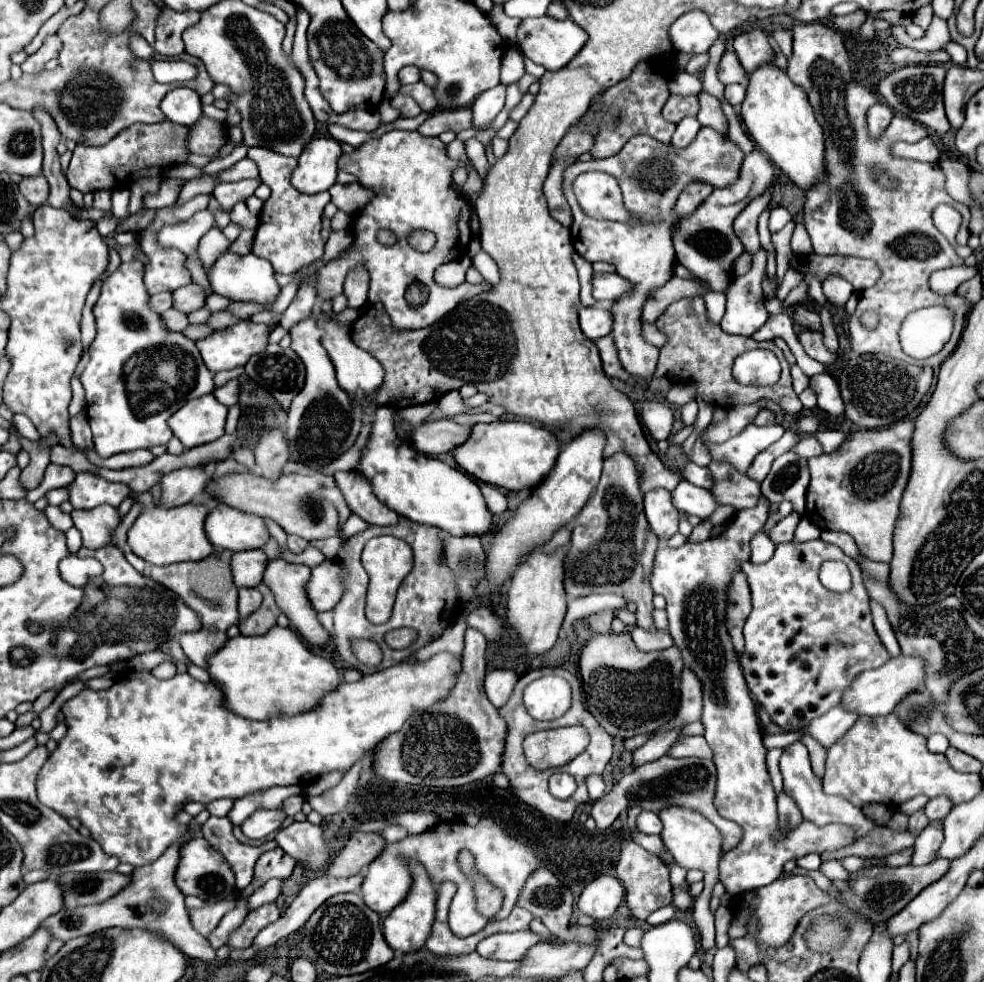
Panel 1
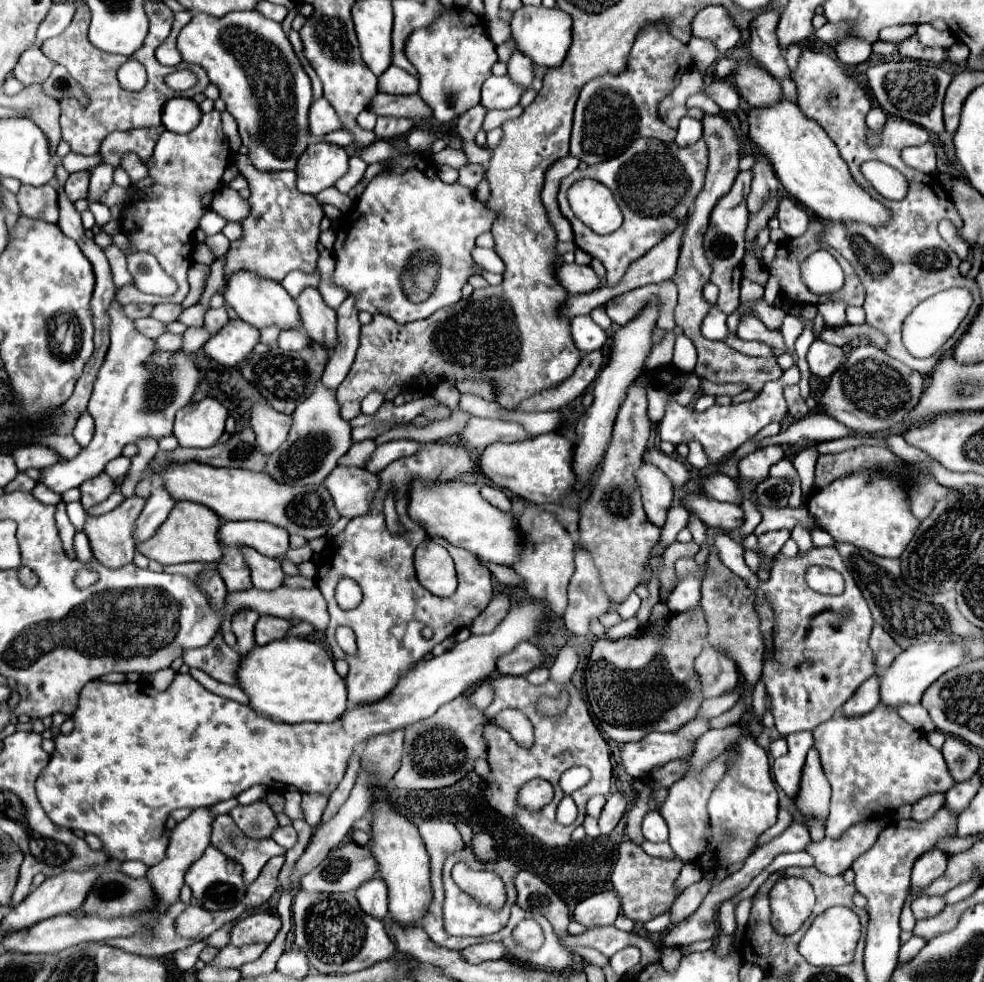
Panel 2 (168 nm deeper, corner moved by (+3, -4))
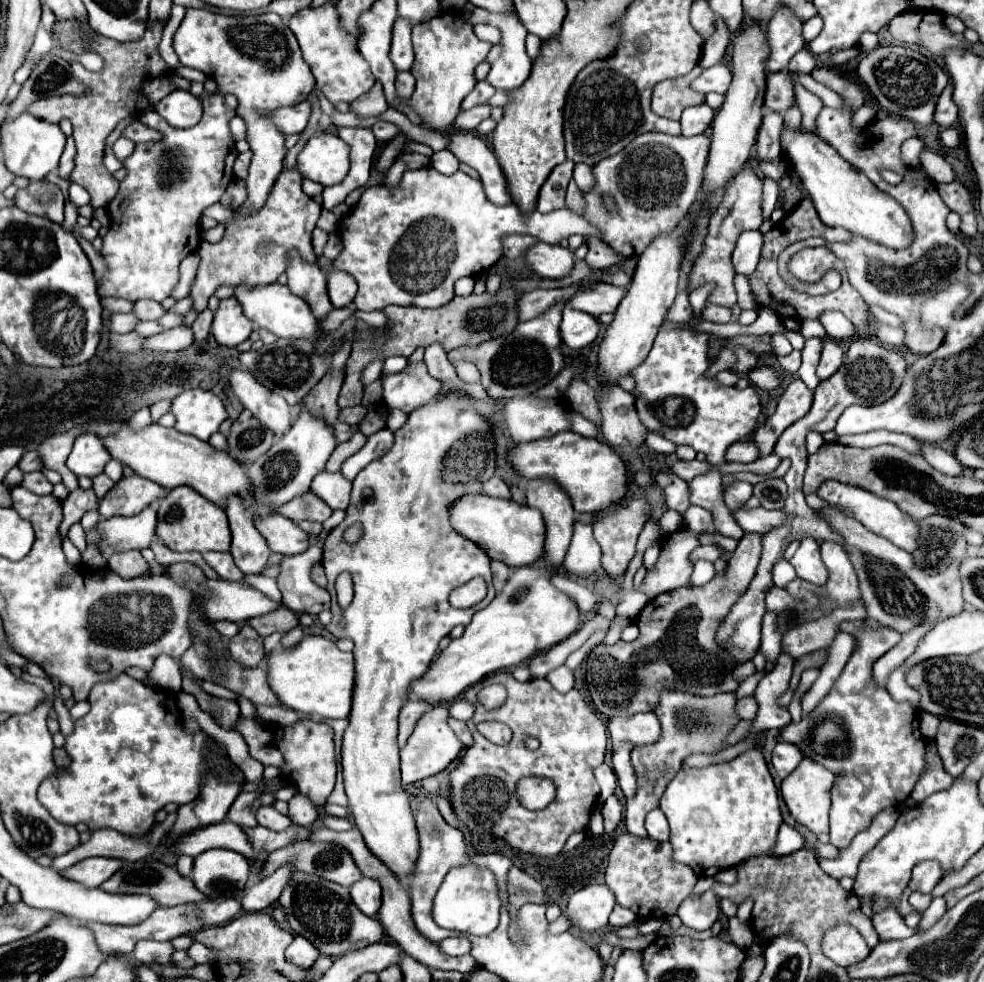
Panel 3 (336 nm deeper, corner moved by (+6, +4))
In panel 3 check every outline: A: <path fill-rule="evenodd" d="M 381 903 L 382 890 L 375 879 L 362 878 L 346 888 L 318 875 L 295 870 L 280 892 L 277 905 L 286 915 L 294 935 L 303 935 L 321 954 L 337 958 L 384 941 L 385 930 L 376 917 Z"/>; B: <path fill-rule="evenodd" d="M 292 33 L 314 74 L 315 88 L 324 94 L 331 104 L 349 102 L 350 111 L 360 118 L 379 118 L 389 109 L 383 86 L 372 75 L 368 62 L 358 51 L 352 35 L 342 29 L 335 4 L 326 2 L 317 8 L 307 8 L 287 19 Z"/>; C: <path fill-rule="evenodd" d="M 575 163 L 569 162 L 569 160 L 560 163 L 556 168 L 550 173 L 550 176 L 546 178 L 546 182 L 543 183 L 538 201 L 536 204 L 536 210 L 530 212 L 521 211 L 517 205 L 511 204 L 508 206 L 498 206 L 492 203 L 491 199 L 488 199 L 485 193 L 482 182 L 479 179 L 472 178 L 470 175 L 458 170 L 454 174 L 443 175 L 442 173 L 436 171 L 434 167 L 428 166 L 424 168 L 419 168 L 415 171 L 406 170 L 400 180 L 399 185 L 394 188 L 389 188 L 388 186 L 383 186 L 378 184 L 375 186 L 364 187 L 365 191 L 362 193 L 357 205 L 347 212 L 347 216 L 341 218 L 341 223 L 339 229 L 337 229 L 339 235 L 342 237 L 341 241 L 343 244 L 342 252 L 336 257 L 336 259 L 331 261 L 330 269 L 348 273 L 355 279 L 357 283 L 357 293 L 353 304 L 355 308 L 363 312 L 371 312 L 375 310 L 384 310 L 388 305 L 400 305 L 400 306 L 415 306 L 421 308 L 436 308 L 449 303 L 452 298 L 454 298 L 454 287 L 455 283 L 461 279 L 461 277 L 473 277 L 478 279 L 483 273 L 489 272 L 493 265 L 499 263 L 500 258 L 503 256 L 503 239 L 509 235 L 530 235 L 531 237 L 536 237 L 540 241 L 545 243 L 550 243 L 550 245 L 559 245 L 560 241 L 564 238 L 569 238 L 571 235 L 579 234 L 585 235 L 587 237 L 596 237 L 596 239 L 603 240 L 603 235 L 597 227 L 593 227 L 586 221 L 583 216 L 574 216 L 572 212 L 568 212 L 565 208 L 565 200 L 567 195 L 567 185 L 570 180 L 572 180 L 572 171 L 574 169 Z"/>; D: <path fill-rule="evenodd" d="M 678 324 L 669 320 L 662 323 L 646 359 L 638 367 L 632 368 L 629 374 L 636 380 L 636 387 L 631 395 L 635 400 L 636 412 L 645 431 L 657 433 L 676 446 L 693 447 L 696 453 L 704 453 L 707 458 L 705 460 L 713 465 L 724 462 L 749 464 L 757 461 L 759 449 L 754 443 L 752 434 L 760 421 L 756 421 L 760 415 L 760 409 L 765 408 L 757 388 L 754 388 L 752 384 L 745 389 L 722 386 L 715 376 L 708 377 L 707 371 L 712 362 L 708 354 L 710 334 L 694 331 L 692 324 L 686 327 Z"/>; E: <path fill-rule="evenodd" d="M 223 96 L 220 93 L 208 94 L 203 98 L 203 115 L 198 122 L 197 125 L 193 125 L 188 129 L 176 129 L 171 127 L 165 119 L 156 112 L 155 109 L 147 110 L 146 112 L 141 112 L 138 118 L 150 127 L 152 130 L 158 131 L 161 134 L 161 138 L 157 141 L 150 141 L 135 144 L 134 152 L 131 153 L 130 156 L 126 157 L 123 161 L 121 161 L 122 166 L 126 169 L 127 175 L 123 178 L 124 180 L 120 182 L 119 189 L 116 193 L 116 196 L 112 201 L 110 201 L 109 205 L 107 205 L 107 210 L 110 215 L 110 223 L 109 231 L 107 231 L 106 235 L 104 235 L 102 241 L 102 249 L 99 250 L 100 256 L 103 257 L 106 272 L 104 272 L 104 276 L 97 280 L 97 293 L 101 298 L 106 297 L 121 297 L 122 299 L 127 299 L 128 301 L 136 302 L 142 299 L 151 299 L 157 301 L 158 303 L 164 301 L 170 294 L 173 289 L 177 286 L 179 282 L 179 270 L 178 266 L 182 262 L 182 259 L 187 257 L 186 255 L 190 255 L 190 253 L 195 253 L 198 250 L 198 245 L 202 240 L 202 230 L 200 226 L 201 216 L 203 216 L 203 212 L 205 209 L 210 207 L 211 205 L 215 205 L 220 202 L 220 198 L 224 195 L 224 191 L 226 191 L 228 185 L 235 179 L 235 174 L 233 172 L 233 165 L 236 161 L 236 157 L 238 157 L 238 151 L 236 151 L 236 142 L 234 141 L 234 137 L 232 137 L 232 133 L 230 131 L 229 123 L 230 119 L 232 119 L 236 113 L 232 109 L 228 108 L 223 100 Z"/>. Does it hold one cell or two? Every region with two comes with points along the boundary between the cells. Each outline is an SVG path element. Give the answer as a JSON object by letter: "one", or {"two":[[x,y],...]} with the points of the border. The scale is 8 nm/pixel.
{"A":{"two":[[349,888],[351,900],[365,914],[375,917]]},"B":{"two":[[376,80],[368,90],[349,102]]},"C":{"two":[[564,208],[544,213],[536,210]]},"D":{"two":[[751,437],[747,436],[736,440],[724,452],[723,457],[725,461]]},"E":"one"}

